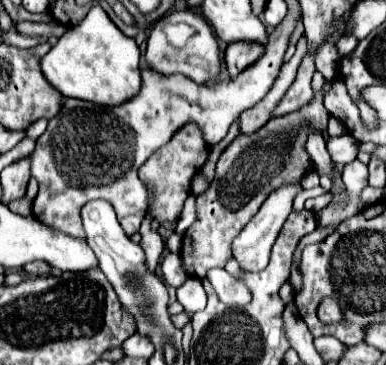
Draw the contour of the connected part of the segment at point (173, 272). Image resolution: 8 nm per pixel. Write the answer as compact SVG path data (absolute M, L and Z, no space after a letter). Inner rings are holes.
M167 254L161 262L161 278L167 286L173 286L173 288L179 288L187 276L185 272L181 272L181 258L179 254Z

